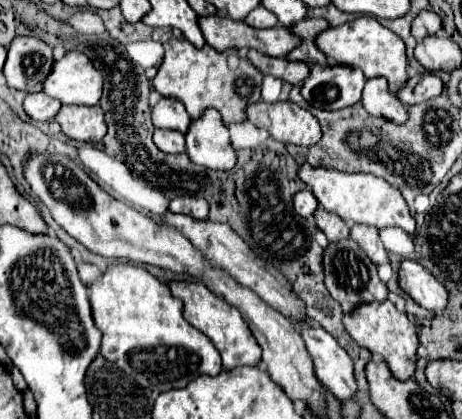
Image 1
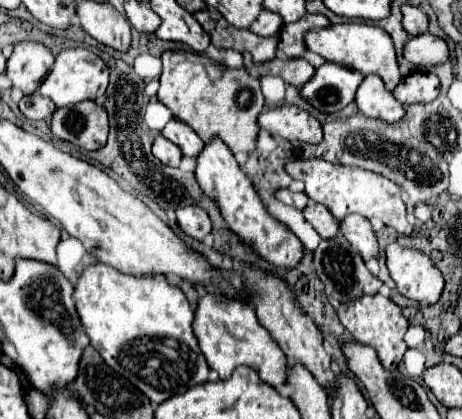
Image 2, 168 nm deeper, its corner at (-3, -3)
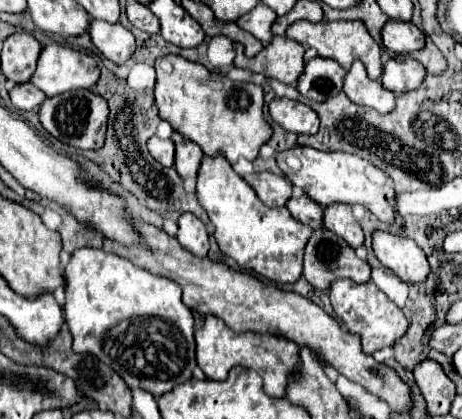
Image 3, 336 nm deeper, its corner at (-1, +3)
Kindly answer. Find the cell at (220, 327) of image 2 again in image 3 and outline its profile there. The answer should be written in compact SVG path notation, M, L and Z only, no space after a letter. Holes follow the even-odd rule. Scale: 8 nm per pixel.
M205 316L205 324L195 332L197 340L197 364L209 380L225 380L233 366L257 370L265 382L265 392L273 398L285 398L287 382L297 374L299 368L299 346L295 342L277 338L273 334L257 332L233 332L221 318Z

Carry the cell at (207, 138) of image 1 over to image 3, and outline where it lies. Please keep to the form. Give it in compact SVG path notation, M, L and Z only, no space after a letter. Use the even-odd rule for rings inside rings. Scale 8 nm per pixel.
M203 158L197 176L197 198L205 208L209 222L215 226L215 240L219 250L233 258L239 268L253 270L255 274L281 282L293 284L303 274L303 250L313 234L299 220L289 216L287 208L269 208L253 192L253 188L233 172L231 164L219 158Z

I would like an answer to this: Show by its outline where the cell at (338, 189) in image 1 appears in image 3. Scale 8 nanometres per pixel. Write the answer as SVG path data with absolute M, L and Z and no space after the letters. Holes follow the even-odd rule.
M295 146L291 150L283 150L277 156L277 166L285 174L285 178L301 188L311 200L321 206L329 206L333 202L343 204L363 204L369 212L373 212L383 222L393 222L395 218L395 190L393 180L369 164L367 160L345 154L345 152L321 152L309 146ZM297 164L297 166L295 166ZM319 196L335 196L335 198L319 198Z

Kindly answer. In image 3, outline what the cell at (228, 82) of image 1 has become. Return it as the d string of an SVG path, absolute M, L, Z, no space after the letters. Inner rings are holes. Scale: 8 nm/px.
M165 56L155 62L157 86L155 102L159 116L183 138L201 146L205 156L223 156L229 164L239 158L255 160L261 146L267 144L273 130L263 118L263 88L251 82L233 82L227 76L215 76L205 66Z

